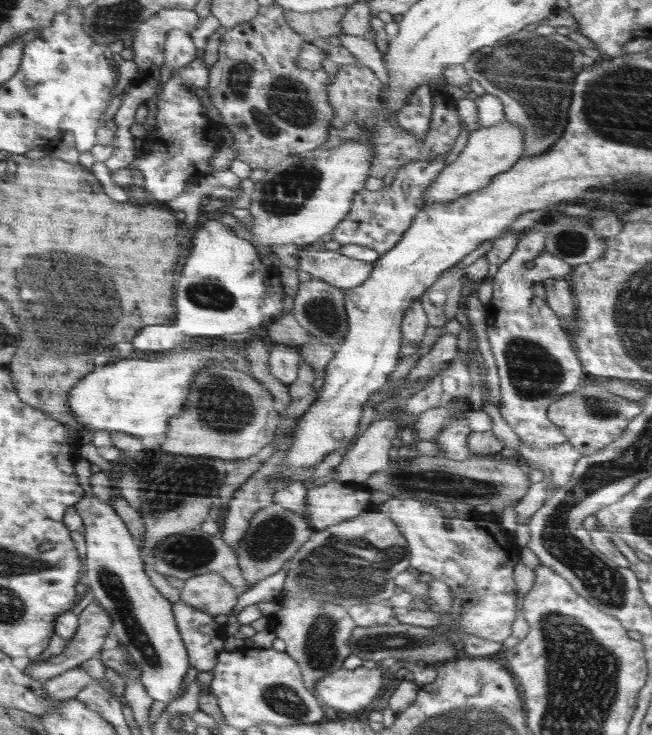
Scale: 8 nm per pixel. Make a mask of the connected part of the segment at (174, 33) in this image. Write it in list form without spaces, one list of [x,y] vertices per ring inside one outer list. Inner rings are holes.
[[[173,28],[168,32],[164,45],[164,68],[170,72],[182,70],[196,56],[196,46],[188,30]]]

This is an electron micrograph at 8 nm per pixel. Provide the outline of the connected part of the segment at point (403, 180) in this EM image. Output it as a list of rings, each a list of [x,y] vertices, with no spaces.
[[[447,154],[436,155],[430,161],[412,161],[400,169],[395,174],[395,179],[390,186],[384,186],[381,190],[368,191],[362,189],[352,198],[352,204],[348,214],[340,224],[331,232],[332,240],[340,242],[341,245],[359,244],[383,255],[402,238],[404,231],[408,230],[412,219],[420,212],[424,206],[424,191],[426,187],[434,183],[436,175],[445,167]]]

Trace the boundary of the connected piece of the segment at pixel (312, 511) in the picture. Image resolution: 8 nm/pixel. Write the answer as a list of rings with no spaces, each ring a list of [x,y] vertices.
[[[330,480],[306,492],[308,516],[315,530],[356,518],[370,509],[371,490],[362,485]]]

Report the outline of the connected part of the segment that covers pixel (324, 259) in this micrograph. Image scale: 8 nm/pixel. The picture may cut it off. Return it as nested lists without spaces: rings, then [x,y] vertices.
[[[320,244],[305,245],[300,252],[300,260],[298,260],[298,268],[304,272],[310,273],[312,277],[322,279],[341,289],[354,288],[360,286],[366,278],[370,276],[375,262],[361,261],[357,258],[350,258],[343,255],[337,250],[324,249]]]

